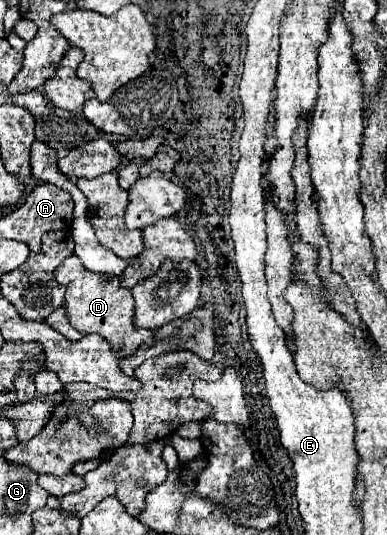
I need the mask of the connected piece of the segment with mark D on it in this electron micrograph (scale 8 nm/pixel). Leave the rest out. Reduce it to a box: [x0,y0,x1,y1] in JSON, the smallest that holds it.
[55,255,155,357]

